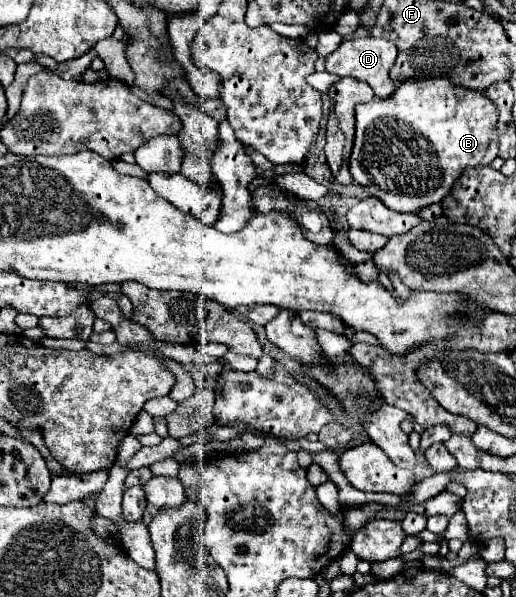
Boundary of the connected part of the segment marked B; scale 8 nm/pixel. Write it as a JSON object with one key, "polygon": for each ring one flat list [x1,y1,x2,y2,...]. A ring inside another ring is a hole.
{"polygon":[[447,78,403,82,391,98,373,98,367,104,359,104,355,112,357,134,349,164,351,176,369,192,369,196,379,198,395,212,417,212,429,204,441,202,451,194,453,184,467,166,487,166,499,154,497,106,485,96,485,92,457,88]]}

